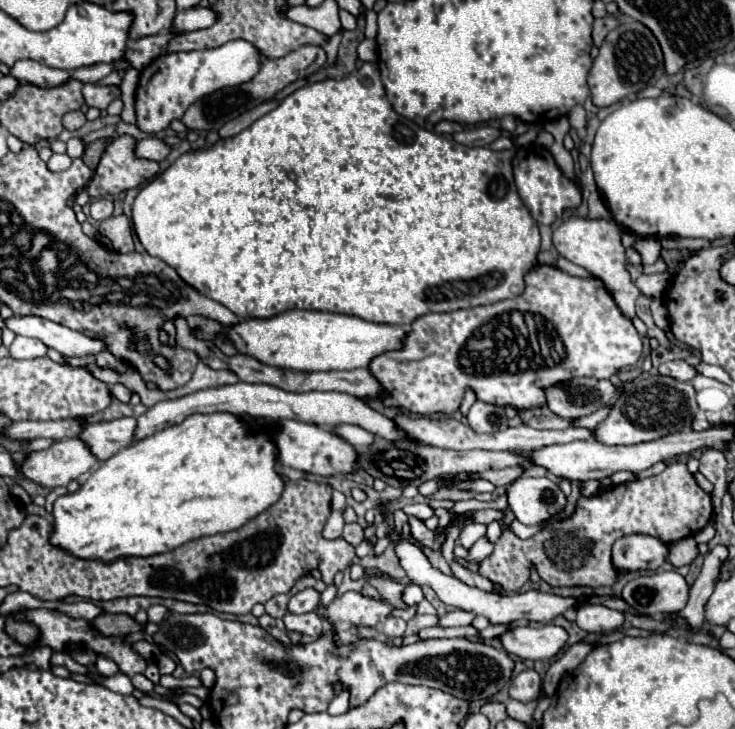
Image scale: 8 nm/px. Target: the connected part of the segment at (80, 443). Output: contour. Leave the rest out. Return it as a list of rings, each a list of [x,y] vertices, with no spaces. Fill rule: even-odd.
[[[68,438],[54,442],[44,452],[32,452],[24,464],[24,476],[46,488],[56,488],[78,480],[96,464],[98,458],[82,438]]]

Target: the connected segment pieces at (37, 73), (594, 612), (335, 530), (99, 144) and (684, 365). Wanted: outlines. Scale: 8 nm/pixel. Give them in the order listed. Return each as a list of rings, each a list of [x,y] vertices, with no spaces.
[[[18,60],[14,62],[14,66],[10,66],[10,76],[14,78],[22,78],[28,80],[36,86],[42,88],[52,88],[52,86],[60,86],[64,82],[68,82],[68,72],[64,70],[56,70],[56,68],[48,68],[36,60]]]
[[[586,604],[578,608],[576,624],[592,634],[604,634],[620,628],[624,624],[624,614],[618,610],[610,610],[602,604]]]
[[[334,510],[324,526],[324,536],[332,536],[338,538],[342,536],[342,526],[344,526],[344,518],[342,518],[342,510]]]
[[[94,140],[94,142],[90,142],[90,144],[86,146],[82,160],[84,160],[84,164],[88,164],[88,168],[92,168],[92,170],[94,170],[94,168],[98,166],[100,156],[102,156],[102,152],[104,152],[106,144],[108,144],[106,140]]]
[[[674,360],[674,362],[662,362],[658,366],[658,372],[662,376],[670,376],[670,378],[676,378],[676,380],[692,380],[698,372],[684,360]]]

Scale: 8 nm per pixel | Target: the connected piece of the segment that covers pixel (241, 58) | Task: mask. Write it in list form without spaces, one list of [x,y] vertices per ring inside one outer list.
[[[242,38],[230,40],[218,48],[192,50],[192,52],[168,52],[156,58],[140,72],[140,82],[136,88],[136,118],[138,128],[150,134],[158,134],[168,128],[168,124],[186,112],[190,104],[198,98],[212,94],[226,86],[236,86],[252,80],[262,64],[262,54],[258,48]]]

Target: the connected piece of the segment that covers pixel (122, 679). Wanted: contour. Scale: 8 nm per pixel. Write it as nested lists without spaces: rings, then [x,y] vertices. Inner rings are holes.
[[[118,672],[116,676],[110,676],[110,678],[100,678],[100,684],[104,684],[106,688],[110,688],[112,692],[118,692],[118,694],[132,694],[134,692],[130,678],[124,676],[122,672]]]

